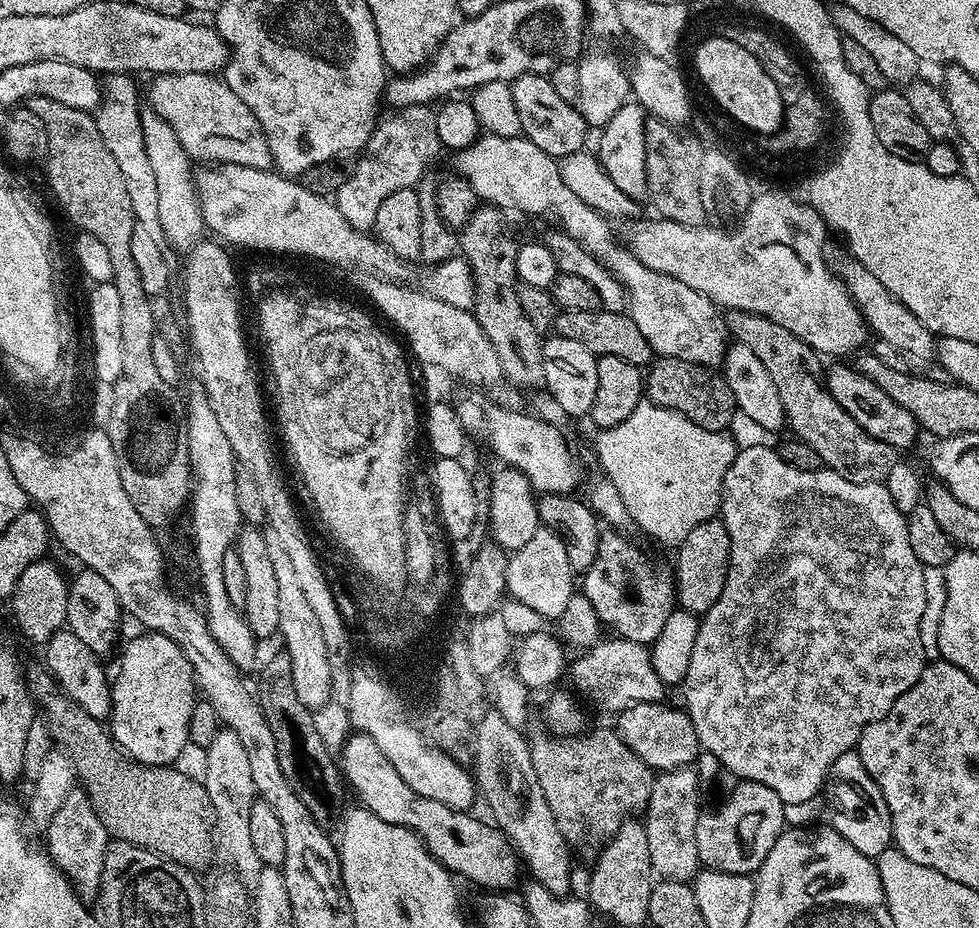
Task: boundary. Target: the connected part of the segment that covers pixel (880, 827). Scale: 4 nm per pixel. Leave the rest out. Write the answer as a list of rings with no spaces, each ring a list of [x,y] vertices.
[[[859,751],[842,753],[830,766],[826,781],[826,816],[832,819],[829,820],[831,827],[864,856],[877,858],[893,847],[892,812],[882,790],[866,770]]]

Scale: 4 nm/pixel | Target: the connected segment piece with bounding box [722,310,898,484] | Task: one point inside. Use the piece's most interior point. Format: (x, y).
(810, 410)

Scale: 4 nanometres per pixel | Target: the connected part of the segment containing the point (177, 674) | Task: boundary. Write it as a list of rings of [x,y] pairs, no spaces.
[[[145,631],[144,636],[140,636],[137,640],[132,640],[124,648],[124,657],[120,660],[120,673],[114,676],[114,683],[111,685],[112,690],[112,714],[110,718],[110,731],[112,739],[116,741],[116,747],[124,753],[125,756],[131,758],[135,763],[145,765],[149,768],[162,768],[172,766],[177,763],[176,759],[184,752],[184,747],[189,747],[190,741],[188,731],[190,730],[190,714],[194,710],[198,699],[198,685],[196,678],[192,674],[192,663],[188,661],[188,656],[179,644],[175,644],[169,636],[164,636],[161,632]]]

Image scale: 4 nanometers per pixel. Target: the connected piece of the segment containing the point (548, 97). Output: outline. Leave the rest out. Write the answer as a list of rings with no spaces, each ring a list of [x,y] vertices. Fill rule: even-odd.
[[[527,72],[525,76],[511,81],[510,85],[514,104],[521,118],[522,133],[526,139],[534,142],[534,146],[538,146],[538,150],[559,158],[579,152],[585,147],[584,139],[590,135],[588,123],[584,121],[575,104],[567,104],[562,102],[562,98],[558,98],[558,93],[547,75],[535,76],[532,72]]]

